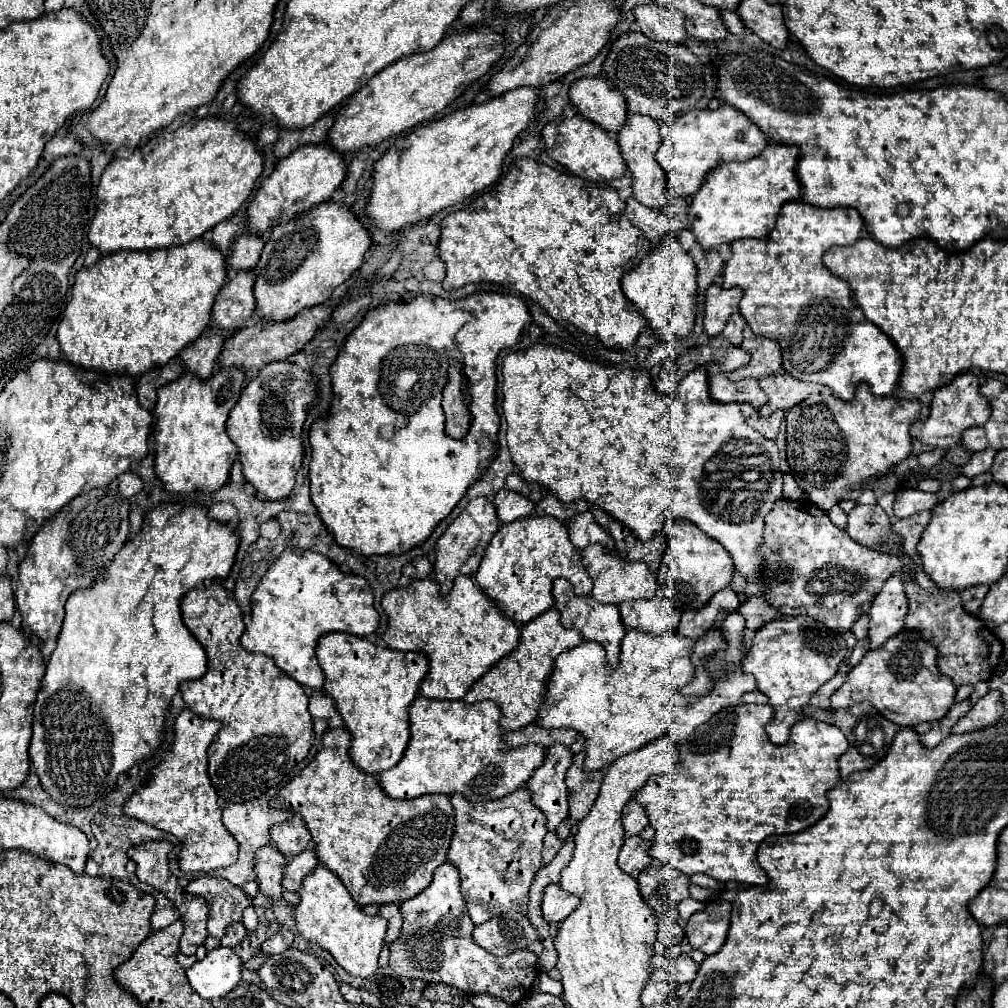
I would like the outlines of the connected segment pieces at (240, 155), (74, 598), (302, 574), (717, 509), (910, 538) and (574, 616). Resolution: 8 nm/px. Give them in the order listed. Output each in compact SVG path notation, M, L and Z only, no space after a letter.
M212 116L162 132L162 136L138 146L130 158L112 160L102 172L96 192L96 214L88 230L88 240L100 254L118 250L160 250L198 240L216 224L232 218L262 174L262 156L256 142L248 140L234 122Z
M160 504L144 516L142 530L134 538L128 538L124 548L118 552L118 558L114 558L112 564L106 568L106 574L92 588L82 590L82 592L74 592L68 598L66 618L64 618L64 626L62 626L60 636L58 636L58 646L50 656L50 664L46 666L46 674L40 682L38 698L34 704L34 724L32 724L34 734L32 734L30 750L28 750L30 762L36 768L36 776L40 778L40 786L50 794L50 798L54 802L64 804L64 808L88 808L96 800L104 798L106 790L116 786L118 776L126 774L132 766L146 762L152 756L156 756L156 752L164 740L164 720L166 720L164 714L170 708L170 702L172 702L174 694L178 692L180 682L196 680L208 670L206 652L204 652L202 644L192 636L192 632L186 628L186 624L182 620L182 610L180 610L182 596L206 580L226 578L232 564L234 564L236 548L238 548L236 532L224 524L218 524L216 520L210 520L208 512L204 508L182 506L182 504Z
M288 548L282 556L270 566L270 570L260 580L256 592L252 594L252 622L246 626L246 632L240 638L240 644L250 652L260 652L274 658L276 666L292 676L302 686L312 690L322 690L326 676L316 662L316 642L328 632L348 632L354 636L368 636L378 630L380 614L374 608L372 590L362 576L342 574L328 558L310 550Z
M538 344L520 352L512 352L504 358L502 364L502 394L504 394L504 402L502 402L502 410L504 410L504 418L508 422L508 448L512 454L514 464L518 466L520 474L528 480L528 482L540 482L544 486L548 486L560 500L564 502L572 502L578 498L586 498L588 502L604 508L608 514L612 514L614 518L618 518L622 524L626 524L640 540L650 540L656 532L660 532L666 524L670 524L672 520L678 518L686 518L690 522L694 522L700 530L704 530L710 538L718 540L734 558L736 570L748 580L754 582L758 588L762 588L760 582L760 566L762 566L762 558L756 554L756 546L762 540L762 524L764 524L764 516L770 512L770 508L774 506L774 502L778 498L782 498L782 472L780 472L780 458L778 458L778 446L774 440L766 440L764 436L760 436L760 432L756 432L754 428L750 428L746 424L746 418L740 412L740 404L738 402L716 402L710 396L710 384L708 384L708 372L704 368L696 368L692 370L680 384L678 384L678 392L676 394L660 394L654 388L652 376L648 370L632 370L632 368L618 368L618 366L608 366L608 364L600 364L600 362L592 362L586 360L578 354L566 352L558 346L546 346L546 344Z
M918 512L914 516L908 516L908 518L902 518L898 520L896 516L890 518L892 524L894 524L894 530L904 538L904 550L906 554L910 554L913 561L922 567L922 558L920 554L916 552L916 546L918 546L918 538L920 534L924 532L928 520L930 520L930 512Z
M556 578L554 580L552 594L554 594L554 600L556 600L556 608L562 614L562 618L560 618L562 626L576 628L576 630L580 630L580 634L586 640L600 642L606 648L608 664L610 666L618 666L618 660L620 660L620 642L622 642L624 634L626 634L626 626L622 624L622 616L620 616L618 606L614 606L614 604L598 604L590 594L582 594L582 596L576 594L572 590L572 584L566 578Z

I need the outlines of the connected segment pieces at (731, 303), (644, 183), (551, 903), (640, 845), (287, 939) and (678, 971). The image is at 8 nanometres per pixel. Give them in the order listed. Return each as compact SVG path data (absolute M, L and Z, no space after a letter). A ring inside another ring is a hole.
M712 284L706 290L706 312L704 312L704 330L710 336L718 336L728 318L738 310L738 302L742 298L740 288L722 288L718 284Z
M626 114L626 124L622 126L622 130L616 134L622 158L626 162L626 166L632 172L632 190L634 190L634 198L638 198L640 204L650 206L650 208L664 208L670 202L670 192L667 192L666 174L662 172L662 166L656 160L656 152L662 146L662 136L660 136L660 124L656 120L652 120L650 116L642 116L642 114Z
M552 884L544 890L544 900L542 900L542 912L544 918L550 924L558 924L562 922L566 916L570 916L570 912L578 906L578 896L564 892L558 884Z
M630 836L624 840L622 848L620 848L620 856L618 856L618 866L630 874L630 876L638 876L648 864L650 864L650 850L652 842L640 838L640 836Z
M284 930L284 932L278 932L278 934L274 934L272 938L268 938L268 940L262 944L262 948L260 948L260 950L262 950L264 954L284 952L286 948L290 948L292 940L294 940L294 934L292 934L290 930Z
M684 954L680 958L682 960L674 962L674 968L670 968L668 976L666 976L666 980L672 982L672 984L676 984L676 986L680 986L684 982L692 982L694 976L696 976L696 970L698 970L698 964L688 954Z

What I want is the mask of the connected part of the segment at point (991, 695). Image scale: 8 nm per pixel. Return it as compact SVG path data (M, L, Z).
M988 690L986 696L982 696L974 706L972 710L968 710L966 716L962 716L956 724L954 724L954 734L958 732L968 732L968 730L974 730L974 728L982 728L986 724L994 724L1000 716L1002 716L1002 708L1004 708L1004 702L1002 702L1002 692L1000 690Z

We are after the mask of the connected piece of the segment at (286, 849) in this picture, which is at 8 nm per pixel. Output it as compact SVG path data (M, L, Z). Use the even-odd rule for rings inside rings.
M296 814L280 824L274 824L270 828L272 834L272 844L286 856L286 858L294 858L296 854L300 854L302 850L306 850L312 842L310 832L306 830L306 824L302 818L298 818Z

